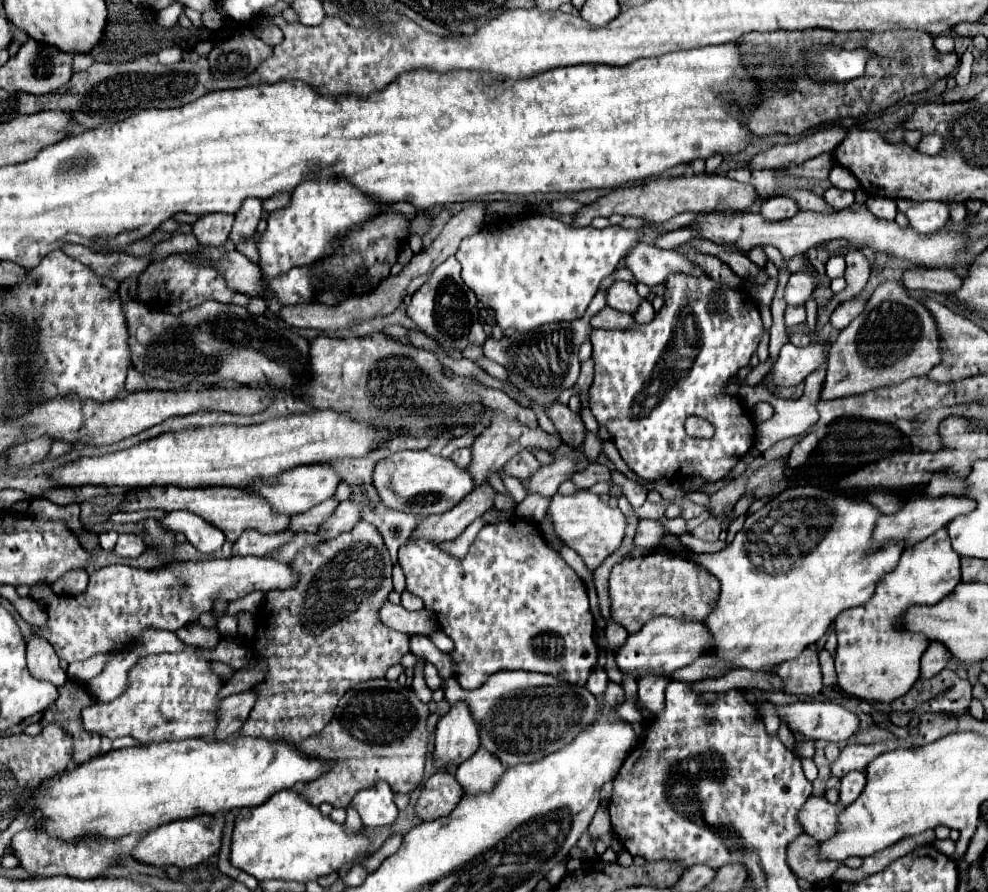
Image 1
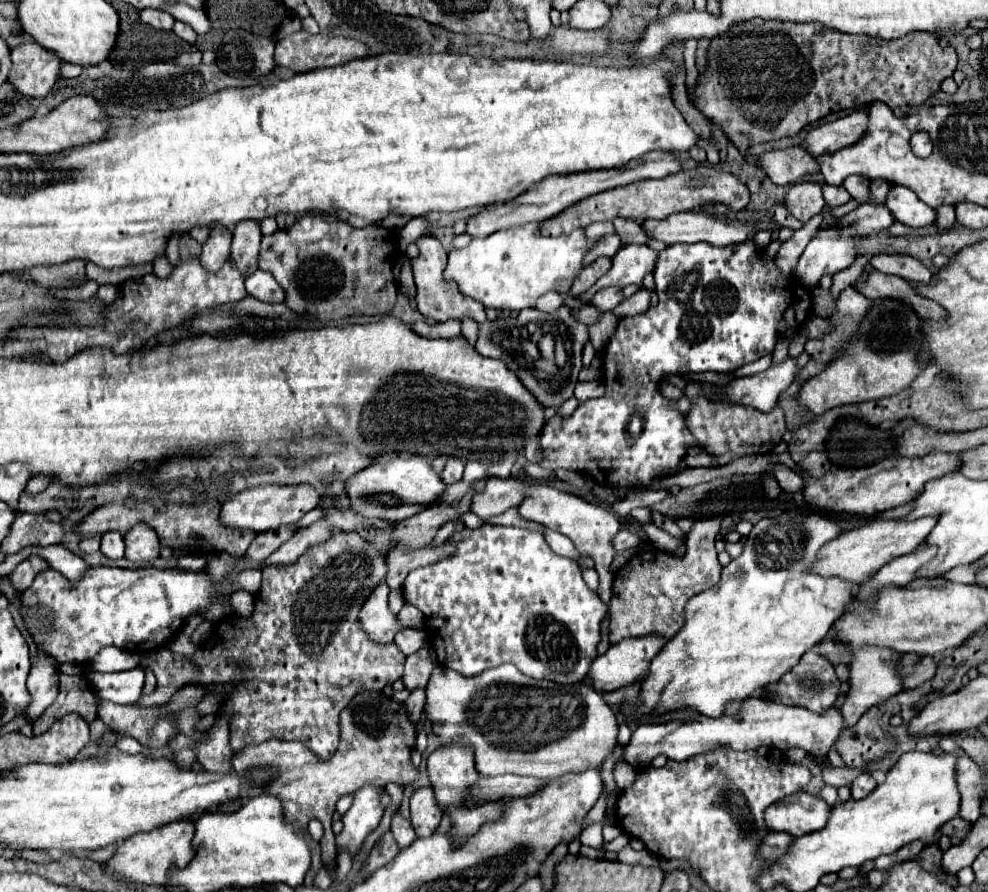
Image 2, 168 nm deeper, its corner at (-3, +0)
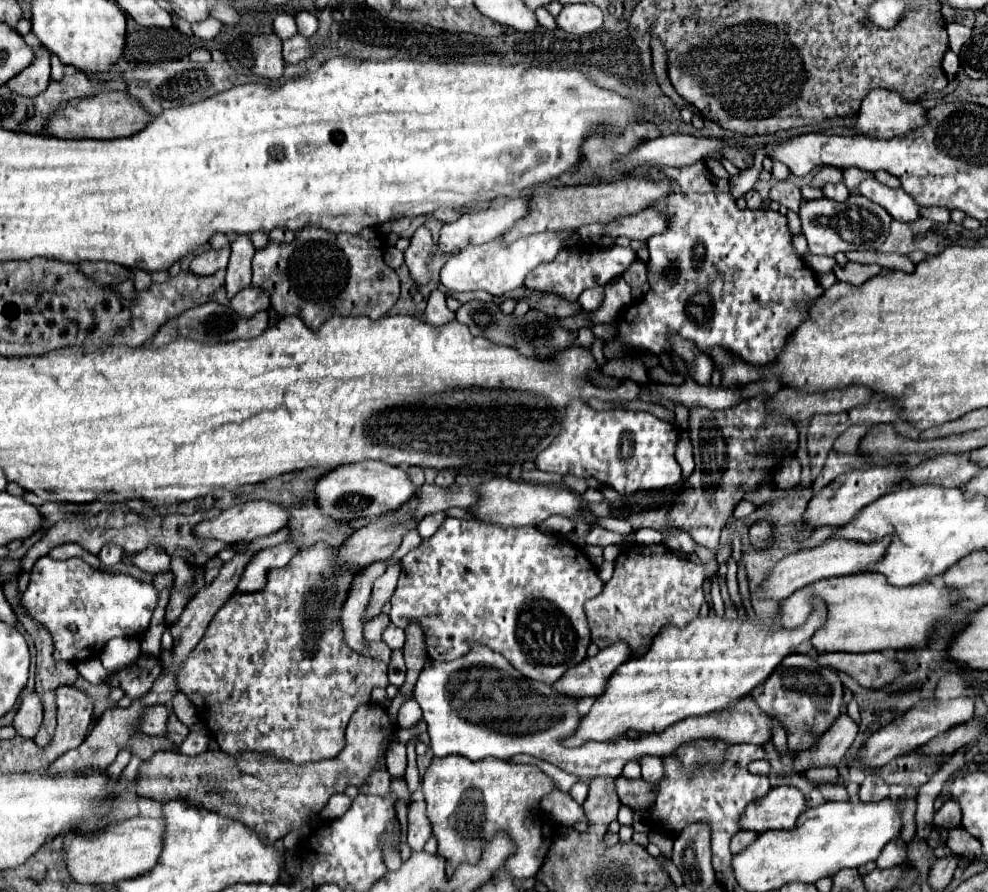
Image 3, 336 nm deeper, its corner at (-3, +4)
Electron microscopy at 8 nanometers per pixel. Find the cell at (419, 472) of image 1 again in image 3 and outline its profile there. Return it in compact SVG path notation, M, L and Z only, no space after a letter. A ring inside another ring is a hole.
M361 461L351 465L341 465L327 475L323 475L317 481L315 493L317 501L325 515L333 519L359 519L359 517L379 517L389 511L397 511L403 507L409 499L413 499L413 493L419 487L409 479L407 469L393 467L383 461Z

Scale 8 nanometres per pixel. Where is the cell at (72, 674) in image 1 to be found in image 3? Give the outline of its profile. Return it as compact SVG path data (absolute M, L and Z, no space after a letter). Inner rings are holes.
M115 637L111 639L103 653L101 653L101 663L109 671L121 671L125 665L131 665L139 657L139 639L121 639Z

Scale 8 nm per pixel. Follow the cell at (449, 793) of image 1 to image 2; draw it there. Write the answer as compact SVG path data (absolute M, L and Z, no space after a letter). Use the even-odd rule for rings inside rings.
M431 787L417 789L411 795L411 823L413 823L417 837L433 835L441 817L443 817L443 811L435 803Z

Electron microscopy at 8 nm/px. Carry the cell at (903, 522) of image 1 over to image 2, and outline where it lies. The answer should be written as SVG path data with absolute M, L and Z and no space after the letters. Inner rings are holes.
M923 517L915 521L873 521L869 525L845 531L837 535L837 539L831 539L821 547L817 553L815 563L811 565L811 571L821 577L839 577L847 579L855 587L869 581L885 563L891 559L897 559L905 553L913 553L929 535L929 531L935 527L937 517Z

